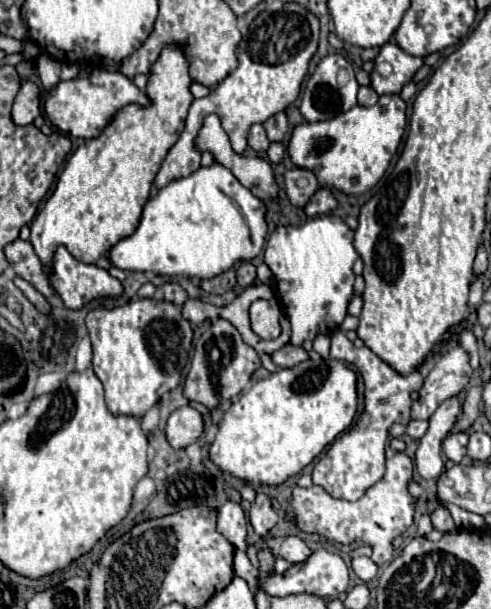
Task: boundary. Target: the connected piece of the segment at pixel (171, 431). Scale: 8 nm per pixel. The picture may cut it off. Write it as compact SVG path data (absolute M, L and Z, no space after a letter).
M189 405L175 409L165 425L167 441L173 449L185 449L203 433L203 417Z

